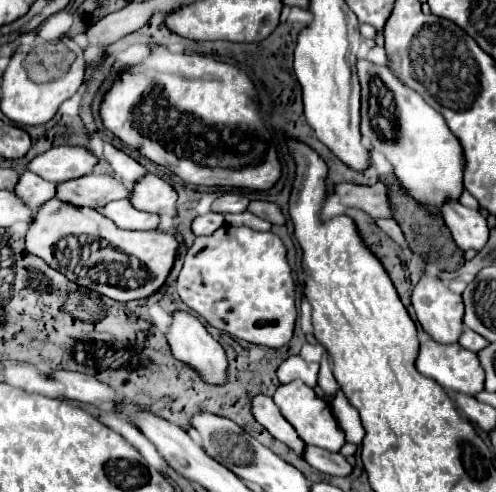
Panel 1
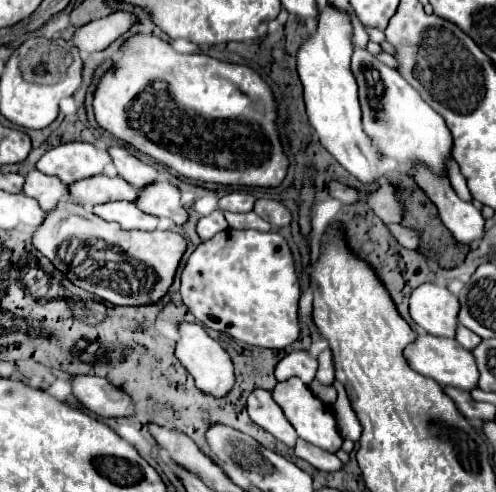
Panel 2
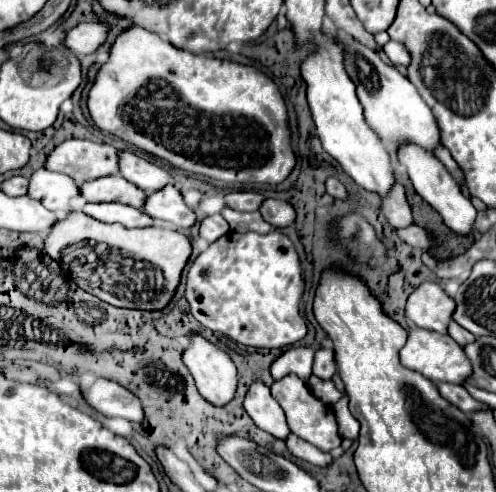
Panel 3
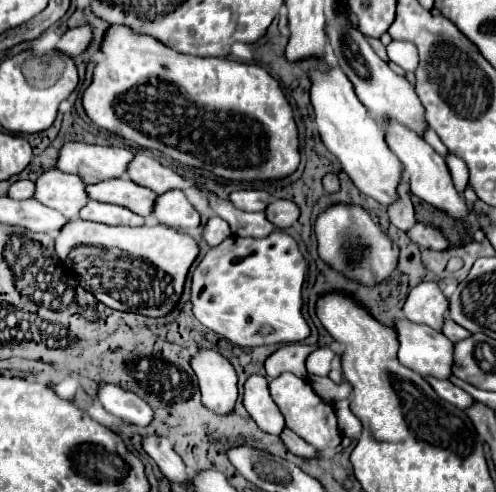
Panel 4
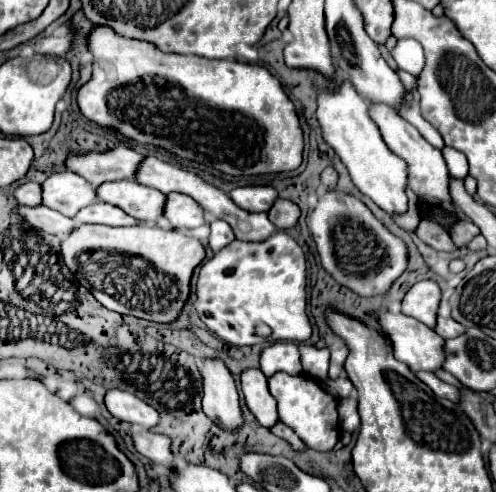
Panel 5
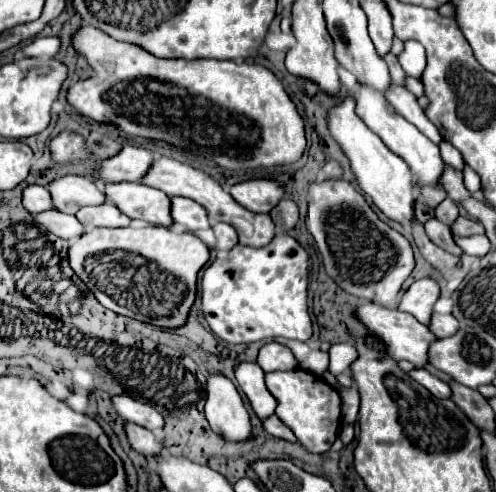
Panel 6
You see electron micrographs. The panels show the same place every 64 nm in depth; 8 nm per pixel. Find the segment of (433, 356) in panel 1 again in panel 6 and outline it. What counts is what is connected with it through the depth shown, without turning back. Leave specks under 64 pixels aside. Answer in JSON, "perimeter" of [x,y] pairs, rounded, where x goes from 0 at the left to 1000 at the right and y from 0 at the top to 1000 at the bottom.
{"perimeter":[[[738,614],[738,618],[726,618],[718,626],[718,638],[722,646],[730,650],[730,659],[754,679],[762,683],[774,699],[778,699],[778,715],[794,728],[794,732],[823,732],[831,736],[839,748],[847,744],[859,744],[867,740],[863,732],[863,707],[871,699],[871,691],[883,691],[879,683],[871,683],[867,667],[847,659],[839,646],[823,642],[819,634],[806,634],[806,630],[782,630],[774,622],[762,622],[762,618],[750,618],[750,614]]]}

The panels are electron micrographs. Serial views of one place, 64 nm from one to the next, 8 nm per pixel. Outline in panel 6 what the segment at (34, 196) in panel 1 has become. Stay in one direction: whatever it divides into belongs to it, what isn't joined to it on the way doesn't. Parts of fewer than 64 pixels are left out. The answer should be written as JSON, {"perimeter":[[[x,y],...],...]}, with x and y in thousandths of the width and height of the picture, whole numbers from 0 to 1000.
{"perimeter":[[[137,354],[97,370],[93,382],[105,398],[109,423],[129,435],[153,435],[165,419],[206,415],[214,407],[202,378],[194,378],[185,366],[169,358]]]}

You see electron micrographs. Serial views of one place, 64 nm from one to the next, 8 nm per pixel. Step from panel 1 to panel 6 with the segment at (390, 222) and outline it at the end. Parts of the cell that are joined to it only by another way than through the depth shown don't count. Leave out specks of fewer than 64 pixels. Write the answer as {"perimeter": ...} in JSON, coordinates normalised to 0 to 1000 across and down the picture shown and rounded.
{"perimeter":[[[867,443],[867,447],[855,455],[855,467],[859,467],[863,484],[867,484],[879,500],[887,500],[891,508],[899,508],[899,512],[907,512],[907,516],[919,516],[919,520],[931,516],[931,508],[919,500],[919,492],[915,492],[915,484],[911,484],[903,459],[891,455],[887,447]]]}

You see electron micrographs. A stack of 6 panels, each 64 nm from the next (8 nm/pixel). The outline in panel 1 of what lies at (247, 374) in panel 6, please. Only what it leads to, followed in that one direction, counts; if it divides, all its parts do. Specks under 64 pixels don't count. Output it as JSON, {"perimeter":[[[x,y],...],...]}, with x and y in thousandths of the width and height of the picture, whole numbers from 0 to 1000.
{"perimeter":[[[516,805],[508,813],[508,841],[556,894],[573,898],[609,931],[617,902],[605,894],[605,886],[597,886],[597,874],[573,854],[573,846],[565,841],[544,805]]]}

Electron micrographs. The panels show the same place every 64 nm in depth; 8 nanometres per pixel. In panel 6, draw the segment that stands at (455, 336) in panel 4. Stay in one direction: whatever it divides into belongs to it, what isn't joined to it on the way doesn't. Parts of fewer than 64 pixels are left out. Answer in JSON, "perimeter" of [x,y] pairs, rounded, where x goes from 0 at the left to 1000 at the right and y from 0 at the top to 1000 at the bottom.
{"perimeter":[[[875,638],[871,654],[863,663],[883,687],[903,687],[911,679],[919,679],[919,671],[927,667],[927,654],[915,642],[891,642],[891,638]]]}

